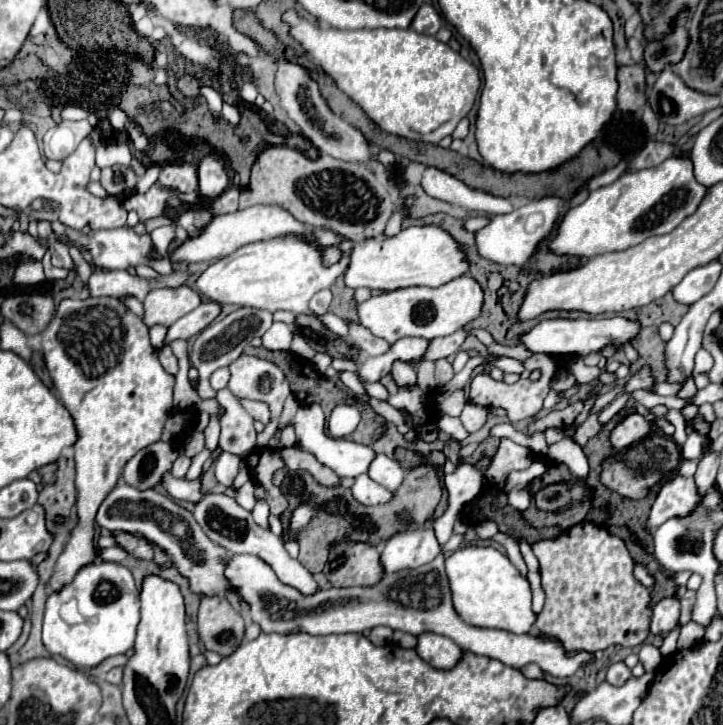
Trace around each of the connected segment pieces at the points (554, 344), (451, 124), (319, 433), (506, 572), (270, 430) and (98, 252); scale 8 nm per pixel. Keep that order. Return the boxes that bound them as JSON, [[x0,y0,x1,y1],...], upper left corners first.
[[522,316,642,356],[284,10,478,144],[292,404,374,478],[446,546,538,634],[228,354,290,434],[56,226,162,270]]

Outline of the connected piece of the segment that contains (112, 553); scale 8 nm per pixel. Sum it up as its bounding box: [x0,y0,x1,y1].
[96,547,127,563]

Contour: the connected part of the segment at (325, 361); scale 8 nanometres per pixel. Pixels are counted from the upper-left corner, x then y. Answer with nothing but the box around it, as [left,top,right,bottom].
[312,352,332,374]

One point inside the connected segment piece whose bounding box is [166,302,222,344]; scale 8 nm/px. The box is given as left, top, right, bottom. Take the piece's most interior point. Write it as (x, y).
(191, 325)

